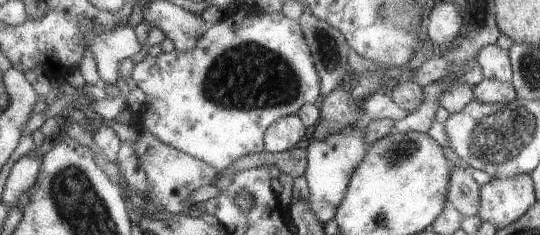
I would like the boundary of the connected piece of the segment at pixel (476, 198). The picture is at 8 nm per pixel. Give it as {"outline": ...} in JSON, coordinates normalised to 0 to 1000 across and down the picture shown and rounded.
{"outline":[[[841,702],[830,821],[831,872],[843,881],[861,923],[883,919],[891,881],[891,800],[872,723],[857,723]]]}

